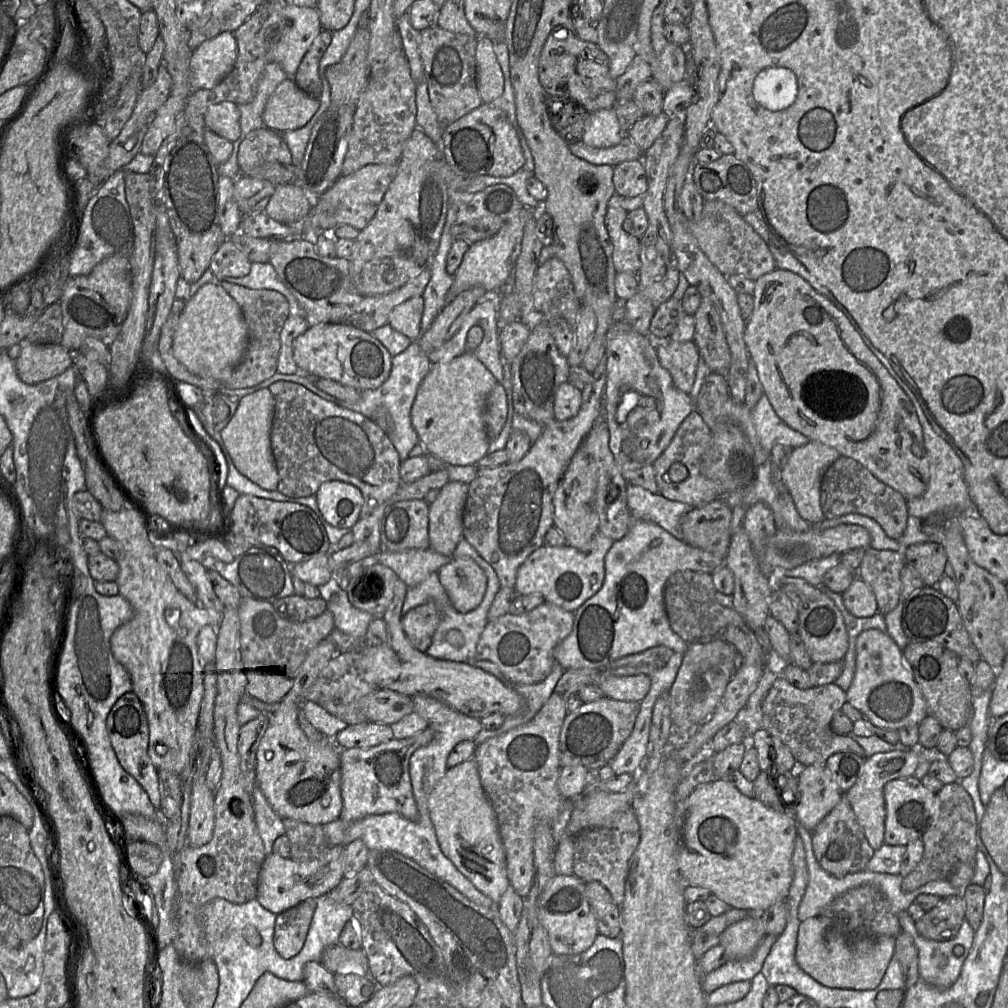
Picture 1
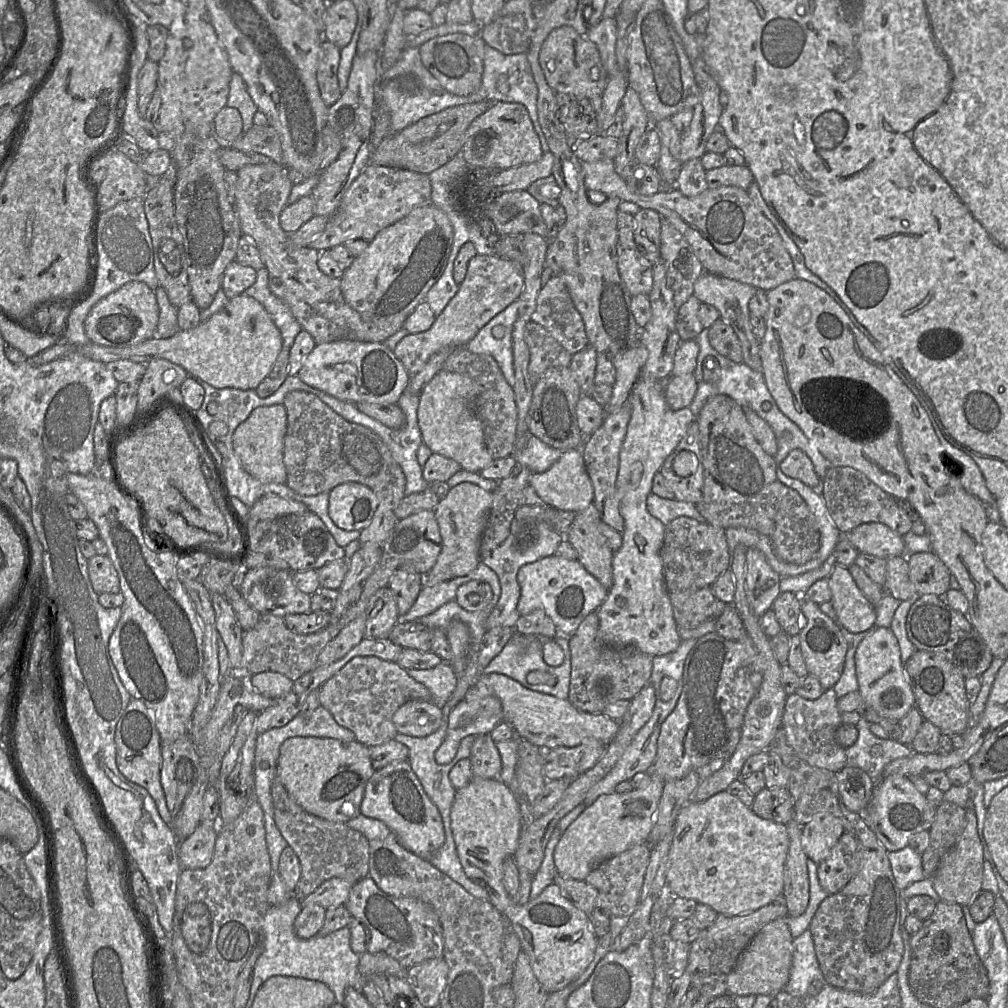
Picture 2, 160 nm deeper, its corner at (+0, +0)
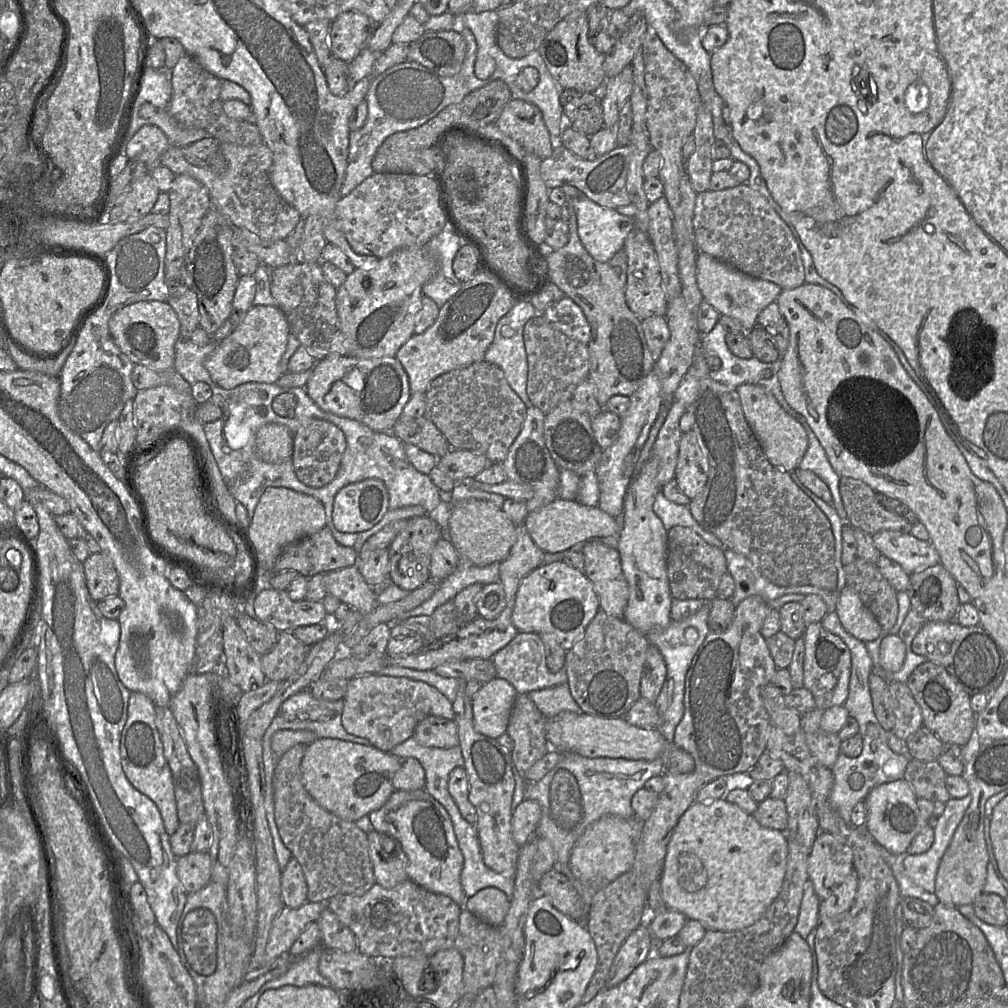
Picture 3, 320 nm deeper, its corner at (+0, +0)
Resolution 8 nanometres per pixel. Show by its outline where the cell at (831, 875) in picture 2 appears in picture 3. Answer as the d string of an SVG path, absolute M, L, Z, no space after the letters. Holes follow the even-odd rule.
M854 870L827 899L820 902L819 922L849 910L854 904L857 889L858 875Z

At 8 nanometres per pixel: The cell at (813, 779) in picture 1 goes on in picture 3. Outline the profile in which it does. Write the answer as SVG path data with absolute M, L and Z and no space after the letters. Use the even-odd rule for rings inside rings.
M821 830L813 842L808 857L808 879L813 883L820 901L827 899L854 870L854 857L851 848L833 834Z

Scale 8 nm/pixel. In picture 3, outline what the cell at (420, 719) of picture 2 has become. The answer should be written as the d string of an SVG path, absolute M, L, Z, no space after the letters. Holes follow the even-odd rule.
M428 716L420 721L412 738L426 747L451 748L459 745L455 721L438 716Z

